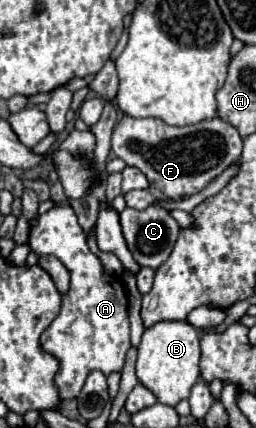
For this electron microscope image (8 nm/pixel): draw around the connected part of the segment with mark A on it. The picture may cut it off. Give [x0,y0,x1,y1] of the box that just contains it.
[30,206,130,400]

